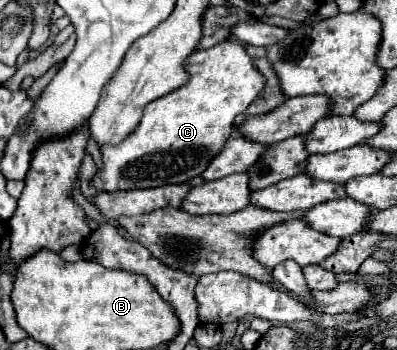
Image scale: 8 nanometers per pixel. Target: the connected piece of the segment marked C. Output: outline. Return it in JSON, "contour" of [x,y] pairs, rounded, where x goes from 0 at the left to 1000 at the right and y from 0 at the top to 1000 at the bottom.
{"contour":[[[564,117],[529,140],[489,146],[484,163],[463,174],[463,191],[479,214],[469,243],[423,266],[423,277],[378,289],[363,306],[363,329],[348,363],[312,403],[302,403],[297,414],[252,420],[257,483],[242,489],[232,511],[232,529],[242,534],[242,546],[257,546],[257,529],[267,529],[267,546],[403,534],[403,529],[428,529],[428,523],[463,523],[504,500],[514,471],[524,471],[534,449],[554,437],[554,426],[564,420],[564,403],[579,391],[584,363],[589,363],[589,334],[610,323],[645,283],[645,266],[655,266],[655,254],[665,249],[665,220],[645,203],[615,134],[589,117]]]}

